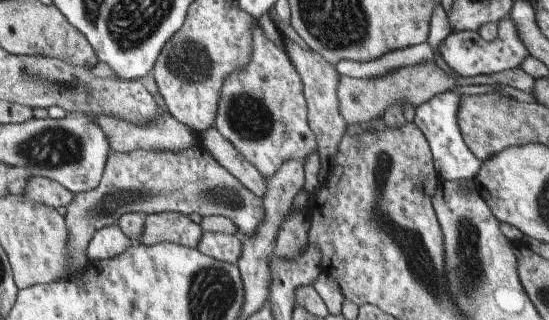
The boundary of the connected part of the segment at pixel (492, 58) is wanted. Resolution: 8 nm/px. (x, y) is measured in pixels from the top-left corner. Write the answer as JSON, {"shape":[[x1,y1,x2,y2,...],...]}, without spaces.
{"shape":[[509,17,500,21,497,36,486,42,475,31,450,31,449,35,439,42,437,51,443,62,461,77,491,75,507,69,521,69,521,63,531,57,517,37,517,29]]}

